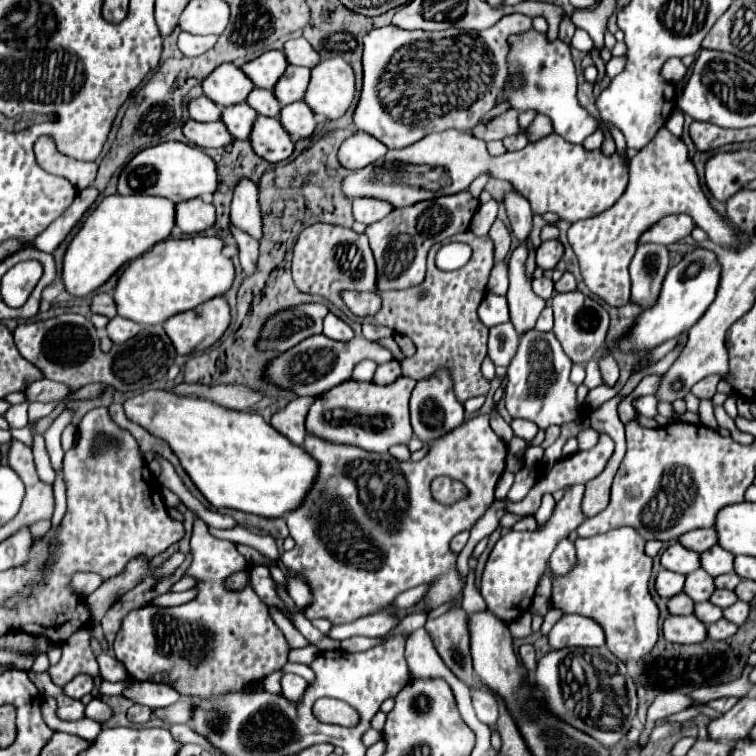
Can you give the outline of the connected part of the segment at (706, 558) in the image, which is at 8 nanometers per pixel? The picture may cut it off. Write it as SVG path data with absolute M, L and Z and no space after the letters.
M714 545L708 551L704 551L700 555L700 567L710 573L712 577L722 575L732 571L732 563L734 563L734 555L728 555L728 551L724 551L722 547Z

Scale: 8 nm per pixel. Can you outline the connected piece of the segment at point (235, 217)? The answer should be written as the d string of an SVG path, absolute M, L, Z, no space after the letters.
M242 177L234 187L232 197L232 223L236 227L244 227L254 239L260 239L260 203L258 203L258 187L248 179Z

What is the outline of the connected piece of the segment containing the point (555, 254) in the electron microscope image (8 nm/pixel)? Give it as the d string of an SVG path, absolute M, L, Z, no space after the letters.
M544 241L536 251L536 263L540 269L554 269L564 255L564 247L560 241Z

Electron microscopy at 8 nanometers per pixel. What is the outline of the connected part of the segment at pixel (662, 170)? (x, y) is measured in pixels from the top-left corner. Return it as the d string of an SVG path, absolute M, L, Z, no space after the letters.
M662 127L658 133L656 133L656 139L652 143L648 143L648 147L640 149L638 155L632 159L630 163L630 183L624 191L624 195L608 209L604 211L602 215L596 215L596 217L590 217L590 219L584 219L584 221L576 221L572 223L572 227L568 229L568 241L578 257L578 263L580 263L580 271L582 271L582 279L586 283L586 287L598 295L602 301L606 301L608 305L612 307L622 307L630 301L630 275L628 275L628 265L634 257L634 251L636 251L636 245L638 245L638 237L650 229L654 223L658 223L664 215L672 215L672 213L686 213L694 219L696 225L700 225L708 237L712 241L723 248L733 250L740 245L735 227L732 227L730 223L726 223L708 203L708 199L704 197L704 191L698 183L698 175L696 175L696 169L692 165L692 161L688 159L688 151L686 151L686 145L674 137L666 127Z

